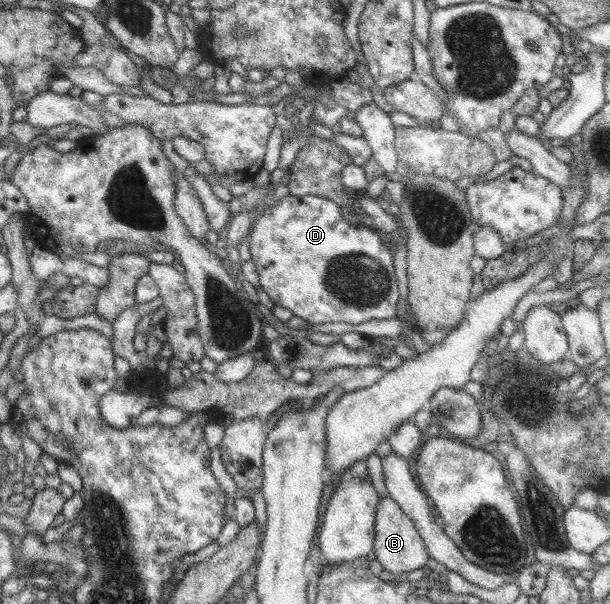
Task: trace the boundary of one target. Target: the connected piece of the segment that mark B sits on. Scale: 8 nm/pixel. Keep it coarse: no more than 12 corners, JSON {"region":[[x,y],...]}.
{"region":[[379,496],[373,553],[396,577],[427,564],[411,520]]}

